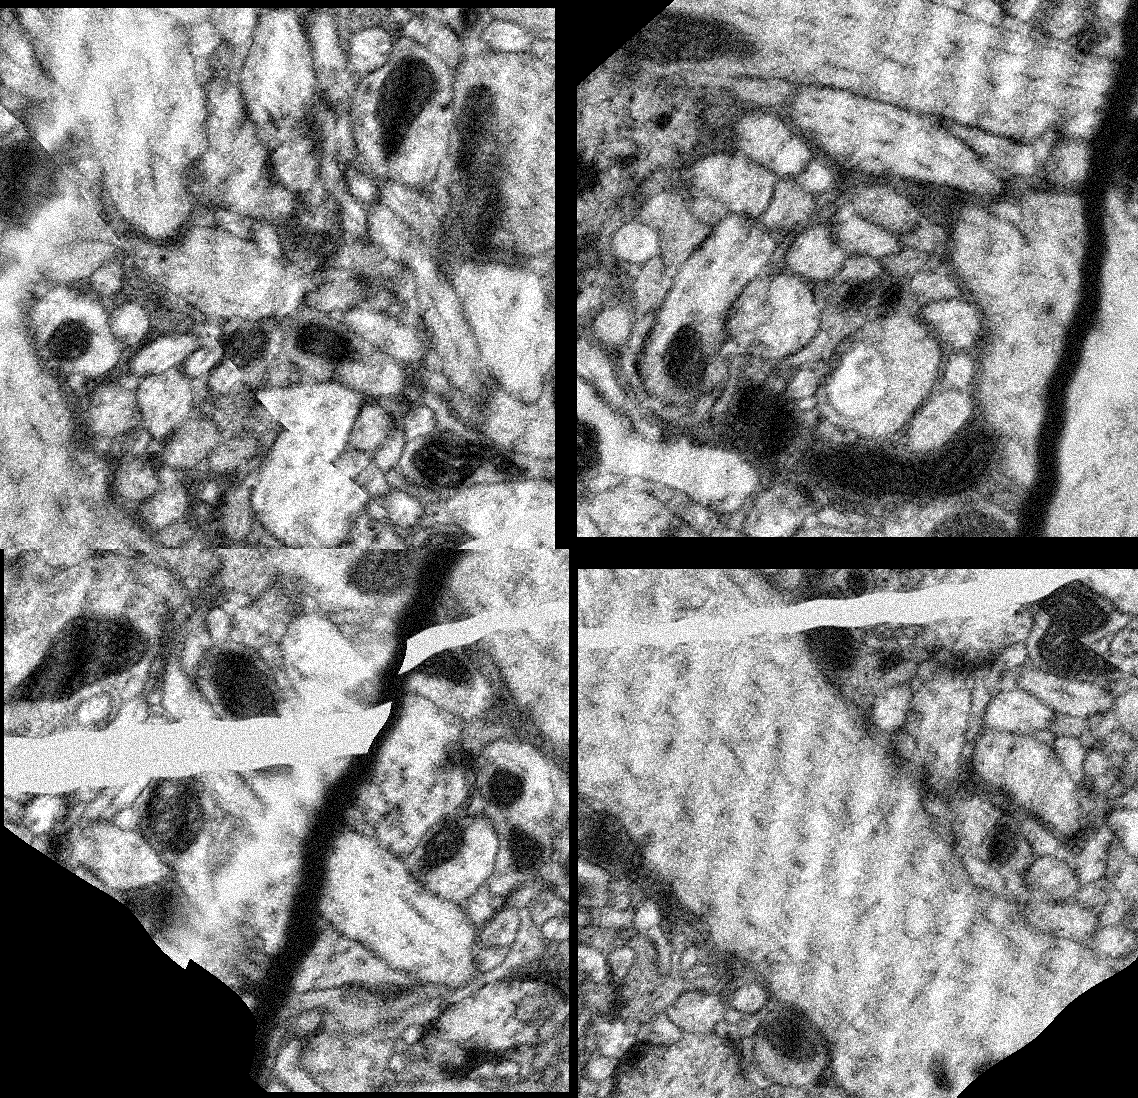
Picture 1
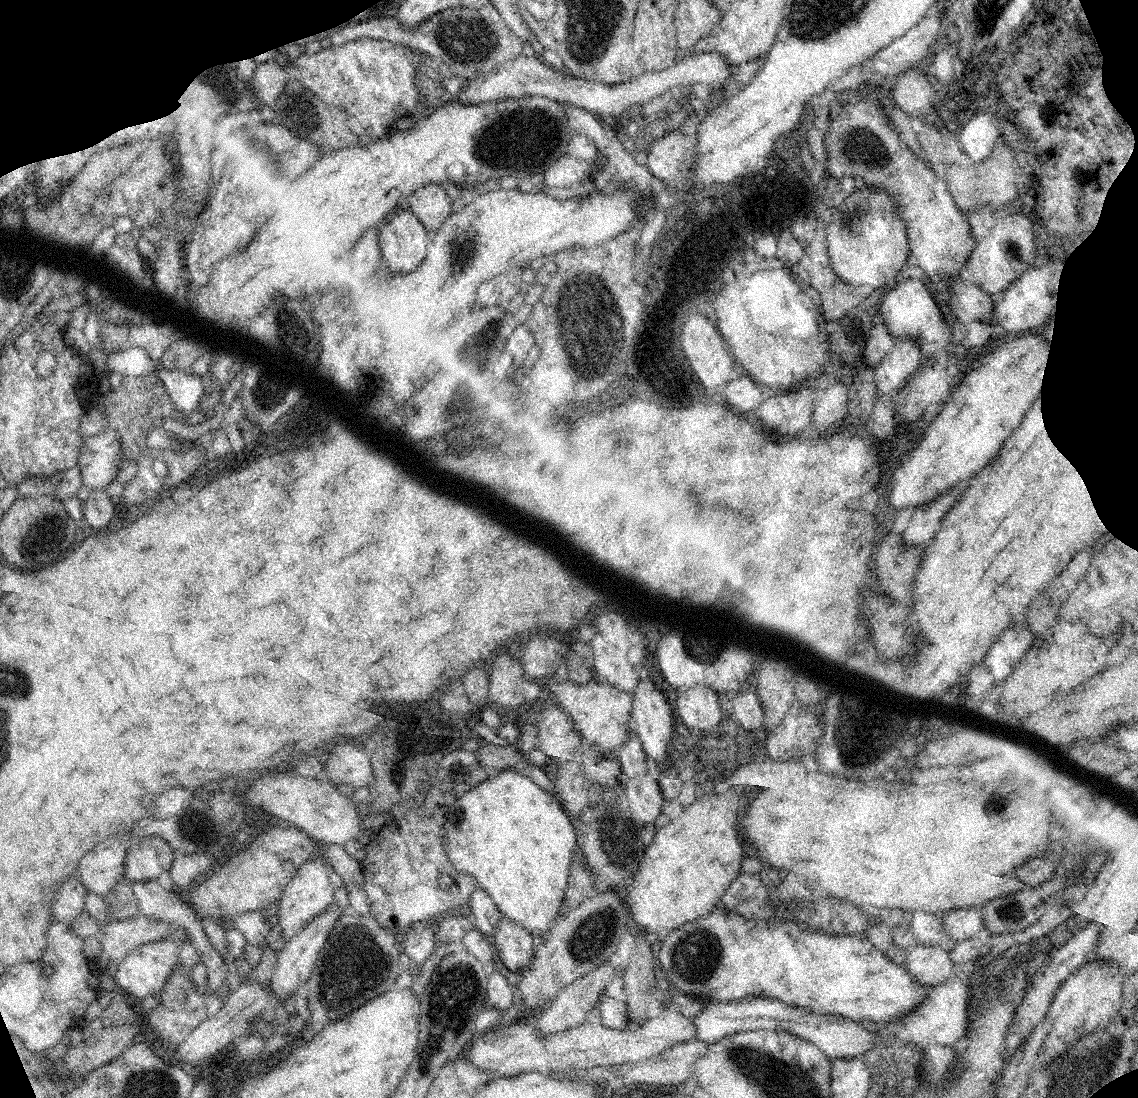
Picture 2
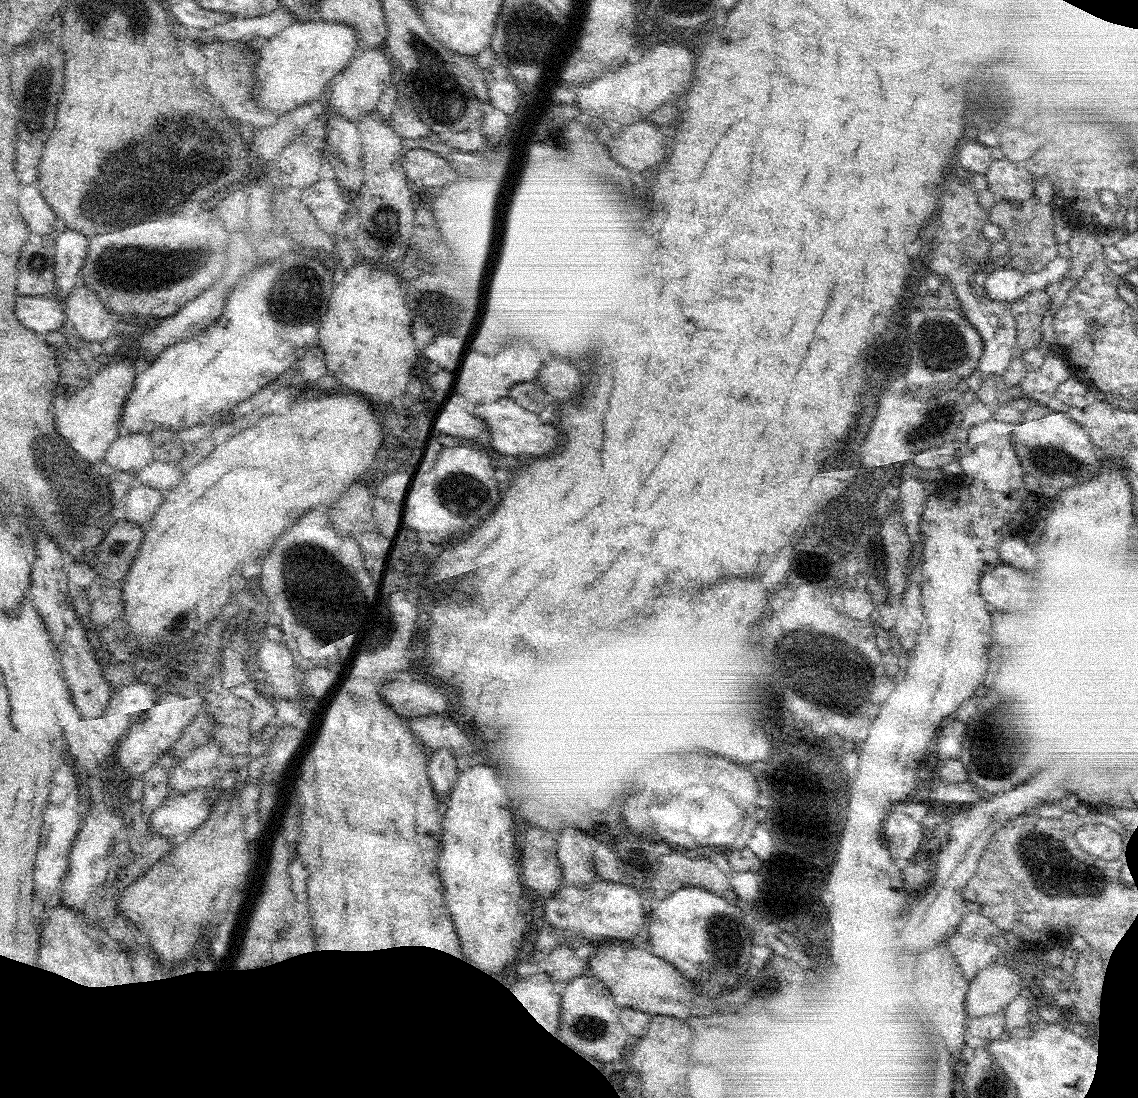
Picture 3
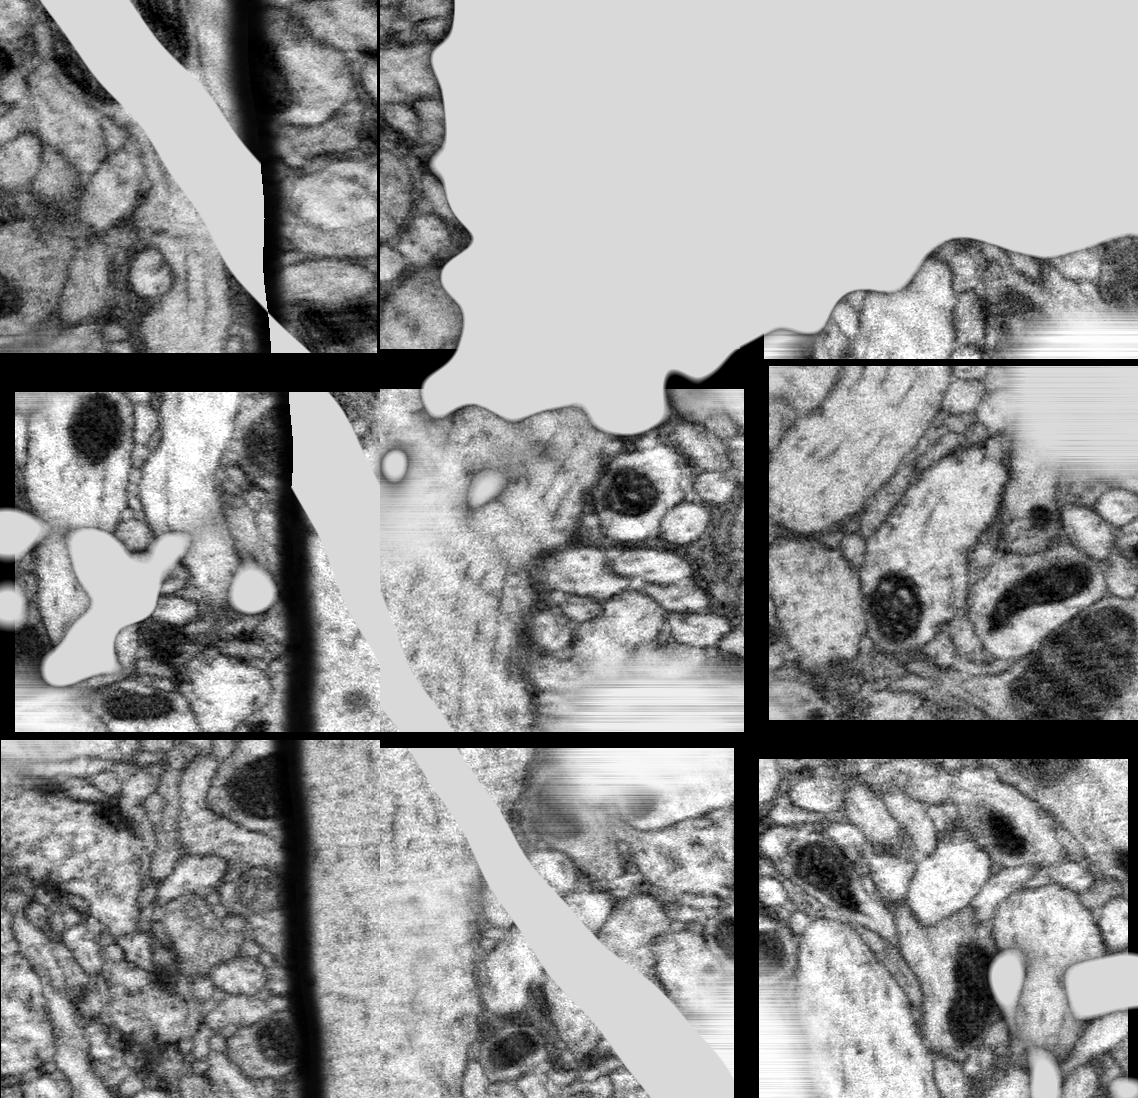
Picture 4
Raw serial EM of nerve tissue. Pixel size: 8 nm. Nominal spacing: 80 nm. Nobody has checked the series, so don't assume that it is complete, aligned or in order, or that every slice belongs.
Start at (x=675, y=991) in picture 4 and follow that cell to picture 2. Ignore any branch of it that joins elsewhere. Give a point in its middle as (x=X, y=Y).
(x=307, y=895)

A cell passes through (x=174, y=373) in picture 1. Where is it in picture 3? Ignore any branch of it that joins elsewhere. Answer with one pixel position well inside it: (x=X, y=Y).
(x=477, y=377)

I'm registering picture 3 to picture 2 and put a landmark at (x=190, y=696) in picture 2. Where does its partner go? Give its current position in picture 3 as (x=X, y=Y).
(x=800, y=86)

